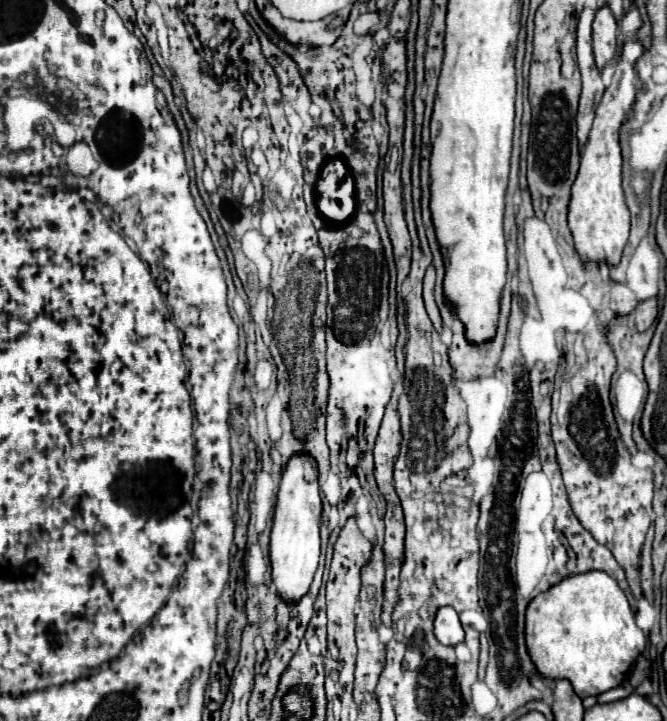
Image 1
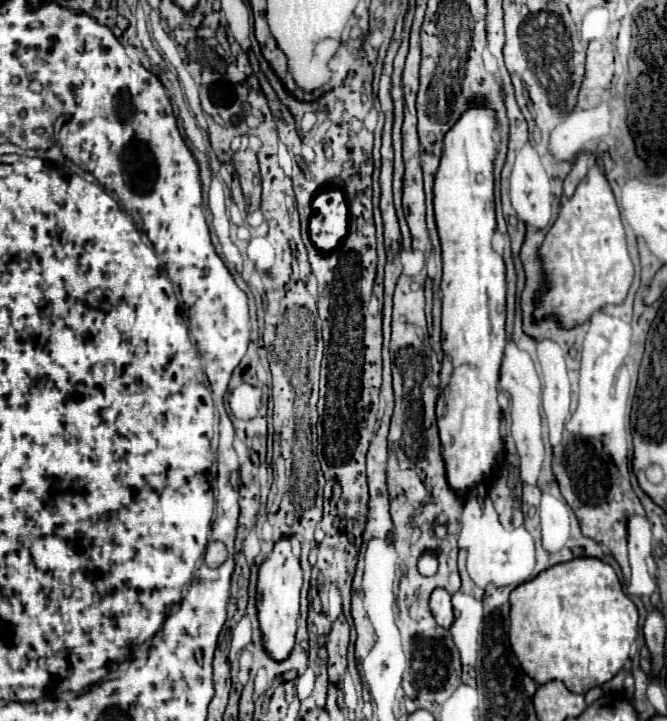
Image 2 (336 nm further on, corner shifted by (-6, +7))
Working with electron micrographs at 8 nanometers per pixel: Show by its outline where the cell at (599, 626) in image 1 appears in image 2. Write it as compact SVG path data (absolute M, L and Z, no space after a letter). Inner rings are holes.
M581 557L553 565L511 591L509 643L537 685L559 679L571 693L585 695L623 669L639 633L637 619L637 607L623 593L613 567Z

